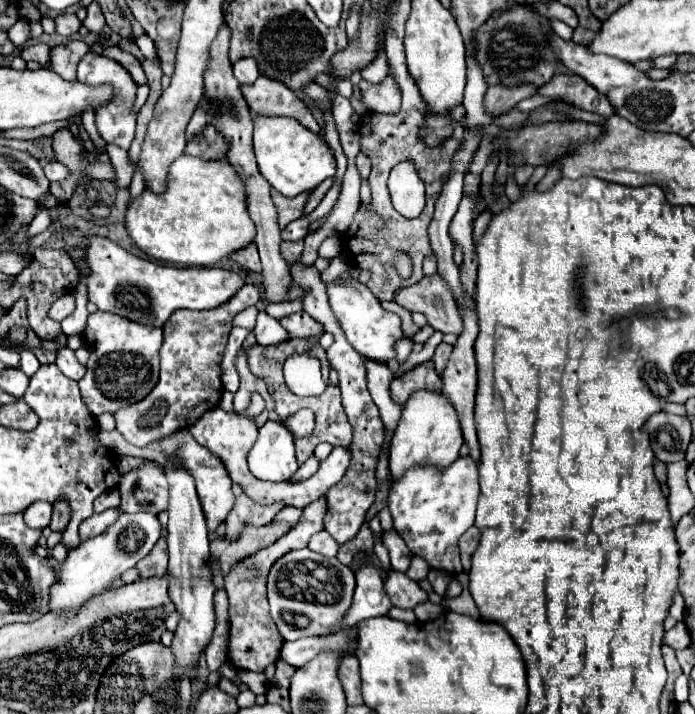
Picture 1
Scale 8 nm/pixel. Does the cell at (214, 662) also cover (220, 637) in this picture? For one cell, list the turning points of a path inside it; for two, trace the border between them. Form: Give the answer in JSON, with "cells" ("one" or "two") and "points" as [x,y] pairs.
{"cells":"one","points":[[221,650]]}

